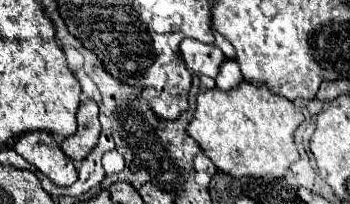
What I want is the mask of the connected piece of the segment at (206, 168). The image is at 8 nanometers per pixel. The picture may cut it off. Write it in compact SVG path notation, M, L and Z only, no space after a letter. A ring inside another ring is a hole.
M200 152L196 158L194 158L194 170L196 172L208 172L210 176L216 172L216 166L212 164L212 160L204 154L204 152Z

